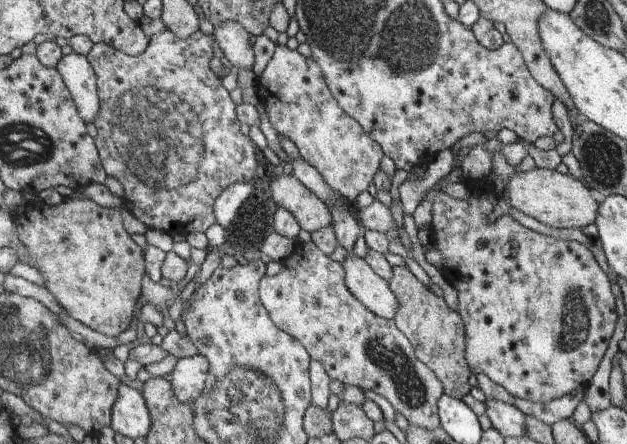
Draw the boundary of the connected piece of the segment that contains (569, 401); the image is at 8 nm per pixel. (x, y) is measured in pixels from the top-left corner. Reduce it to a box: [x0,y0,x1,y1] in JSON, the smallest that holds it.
[513,387,585,425]

